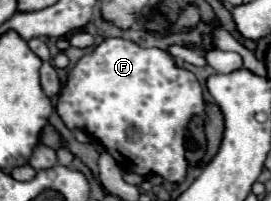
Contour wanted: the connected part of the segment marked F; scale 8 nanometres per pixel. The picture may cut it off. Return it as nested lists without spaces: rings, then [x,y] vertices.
[[[105,38],[92,54],[83,56],[67,72],[67,86],[63,86],[57,100],[57,114],[69,130],[83,130],[97,138],[105,150],[125,172],[141,176],[159,174],[169,182],[183,182],[187,176],[185,158],[185,128],[195,114],[203,112],[203,94],[195,76],[179,68],[173,56],[159,48],[141,48],[131,40]]]

